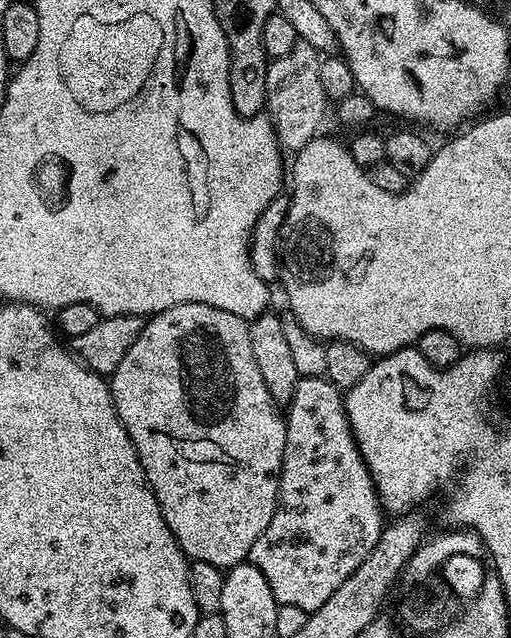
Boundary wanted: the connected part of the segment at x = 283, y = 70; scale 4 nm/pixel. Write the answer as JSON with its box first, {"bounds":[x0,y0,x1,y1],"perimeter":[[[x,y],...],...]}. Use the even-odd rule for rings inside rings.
{"bounds":[265,41,328,150],"perimeter":[[[298,41],[288,54],[273,59],[266,69],[265,111],[274,123],[274,133],[283,149],[297,150],[319,135],[328,101],[321,85],[321,53],[304,41]]]}

